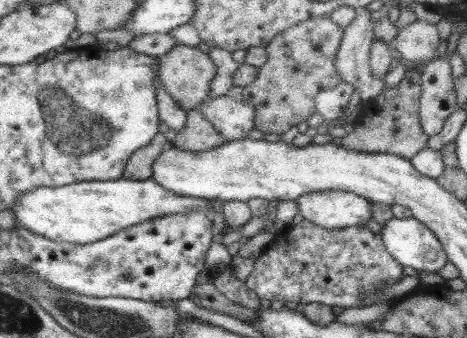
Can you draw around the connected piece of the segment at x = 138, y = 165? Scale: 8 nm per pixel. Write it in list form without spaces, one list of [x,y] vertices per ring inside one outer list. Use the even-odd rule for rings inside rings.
[[[158,132],[149,146],[136,150],[126,161],[123,168],[123,178],[133,181],[150,178],[153,173],[153,162],[160,157],[166,147],[168,147],[168,143],[165,136]]]

